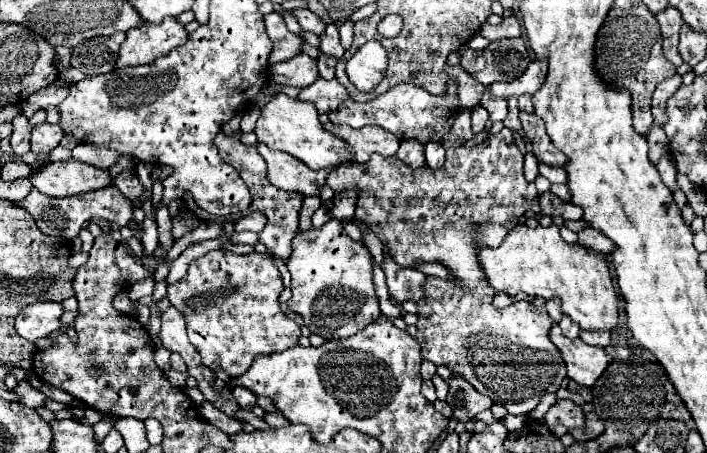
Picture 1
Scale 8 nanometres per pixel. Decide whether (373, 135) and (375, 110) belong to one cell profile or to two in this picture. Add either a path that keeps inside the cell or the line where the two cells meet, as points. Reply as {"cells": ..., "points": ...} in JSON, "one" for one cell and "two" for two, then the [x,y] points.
{"cells":"two","points":[[330,121],[334,125],[346,125],[346,127],[351,126],[354,129],[361,129],[368,125],[380,126],[397,136],[400,141]]}

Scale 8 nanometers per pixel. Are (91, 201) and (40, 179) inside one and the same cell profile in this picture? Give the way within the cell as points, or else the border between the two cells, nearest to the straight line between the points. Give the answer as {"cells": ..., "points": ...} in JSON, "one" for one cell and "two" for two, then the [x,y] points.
{"cells":"two","points":[[34,187],[47,196],[66,198],[85,192],[92,192],[112,183]]}

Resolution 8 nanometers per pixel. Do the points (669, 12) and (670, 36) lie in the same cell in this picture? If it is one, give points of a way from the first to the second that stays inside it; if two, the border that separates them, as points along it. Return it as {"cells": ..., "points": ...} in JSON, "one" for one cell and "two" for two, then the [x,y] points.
{"cells":"one","points":[[673,30]]}

